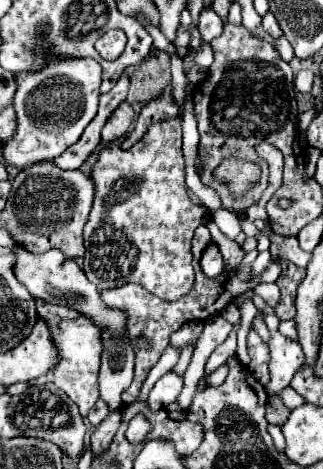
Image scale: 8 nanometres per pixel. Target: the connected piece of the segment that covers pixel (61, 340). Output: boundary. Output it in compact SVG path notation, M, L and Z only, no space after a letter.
M34 299L34 301L36 301L38 317L48 323L48 329L52 335L52 345L56 345L56 349L58 349L58 365L52 371L44 373L44 377L40 375L38 379L28 381L28 385L30 383L34 383L34 385L56 383L56 387L60 387L78 405L80 415L85 419L100 398L98 387L100 351L102 351L100 331L94 327L94 323L88 317L80 315L78 311L72 311L70 307L44 303L42 299Z

